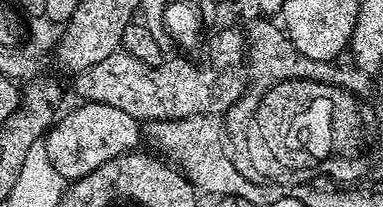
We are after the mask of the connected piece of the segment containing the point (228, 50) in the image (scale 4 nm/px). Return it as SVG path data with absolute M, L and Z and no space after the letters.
M223 29L207 45L207 58L194 65L183 57L164 60L161 65L146 65L141 59L122 51L93 63L74 78L75 89L83 101L105 103L109 107L121 107L141 123L168 121L193 115L219 115L231 104L232 98L219 94L219 73L227 77L245 61L241 48L241 33L235 29Z

